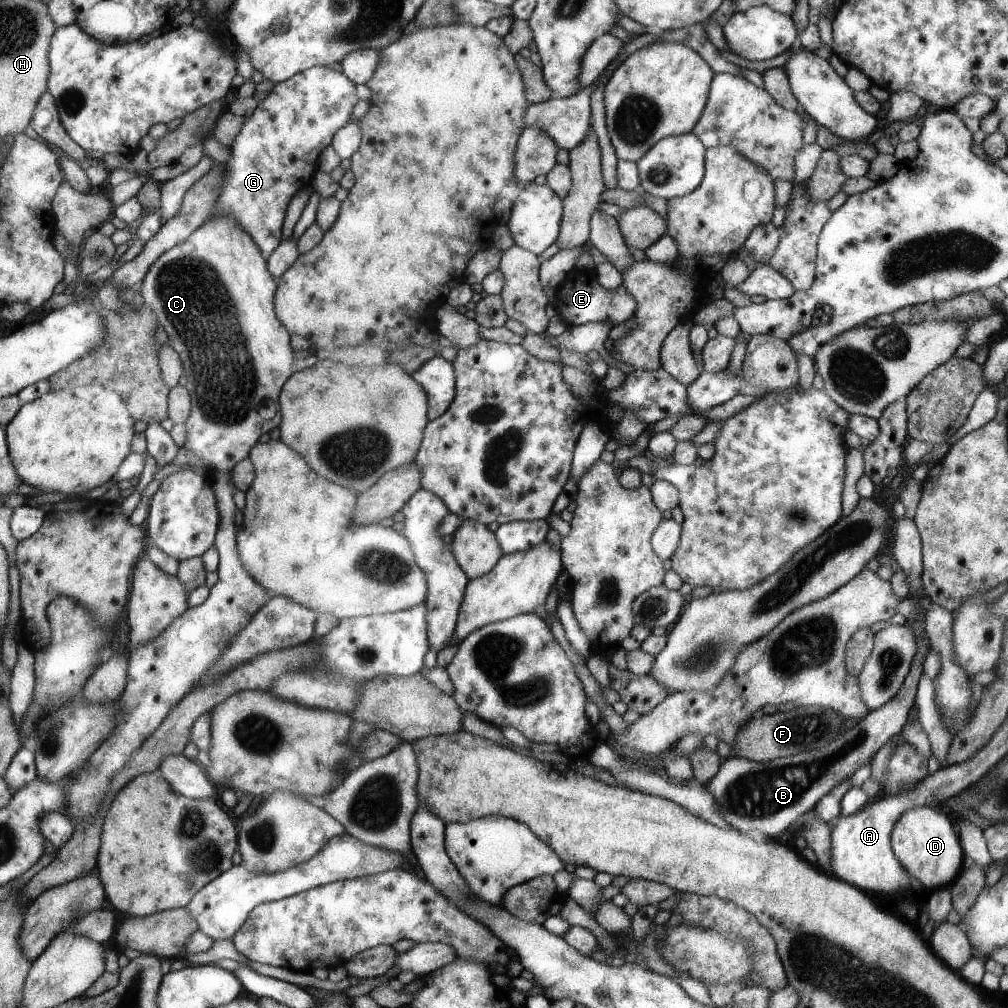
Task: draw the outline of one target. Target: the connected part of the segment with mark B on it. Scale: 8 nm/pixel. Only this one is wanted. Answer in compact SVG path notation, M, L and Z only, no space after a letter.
M907 625L917 636L917 652L911 671L901 683L900 690L879 708L868 711L852 728L841 733L831 743L816 751L799 752L758 763L741 757L727 757L718 771L705 783L704 790L712 796L716 812L740 833L769 839L782 839L797 817L807 813L832 786L851 776L891 735L897 735L914 704L915 686L922 672L922 650L927 646L918 636L916 625Z

